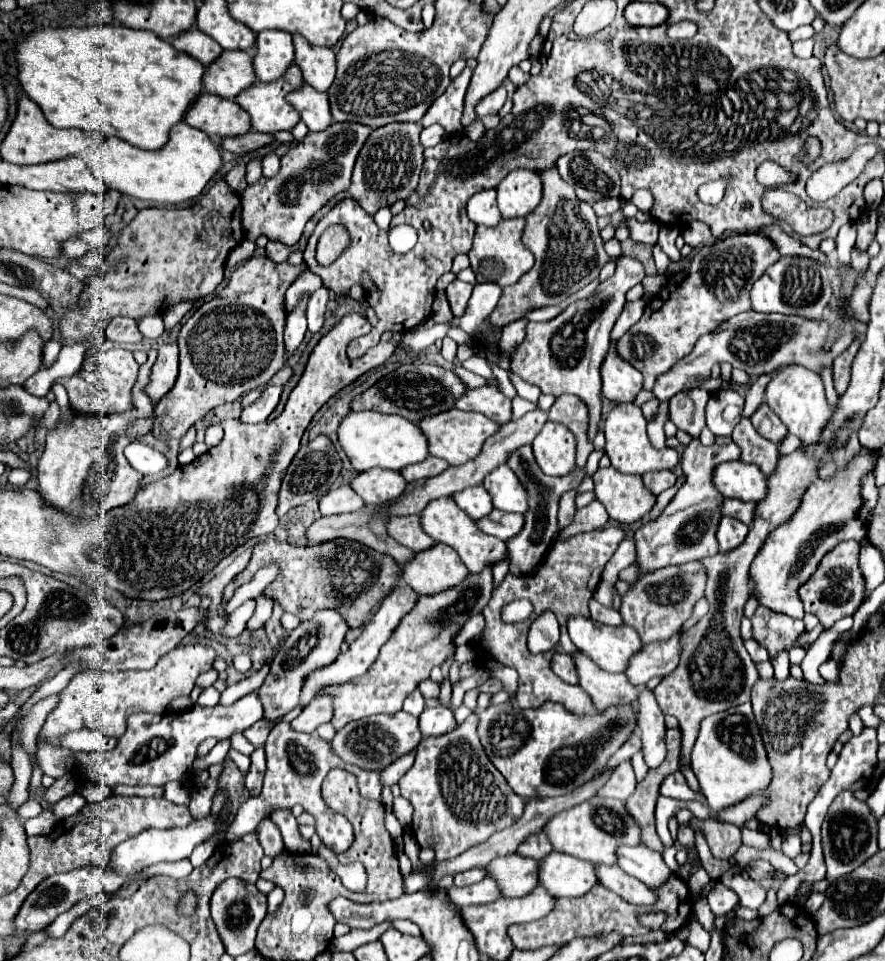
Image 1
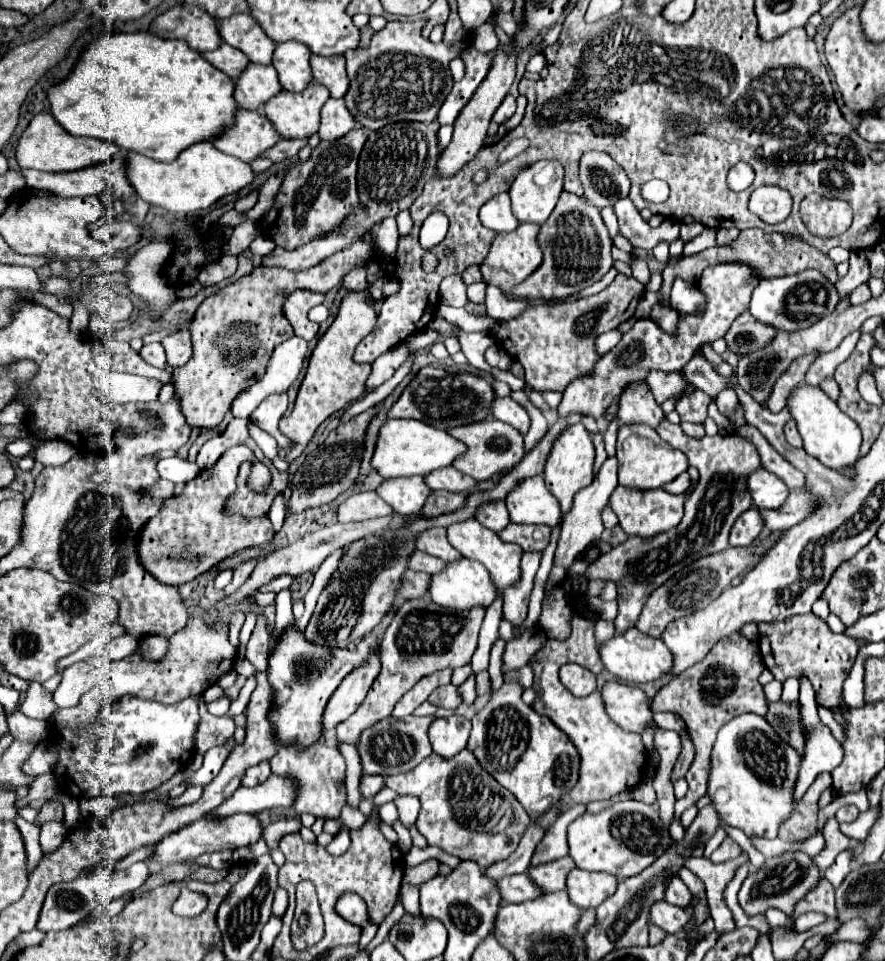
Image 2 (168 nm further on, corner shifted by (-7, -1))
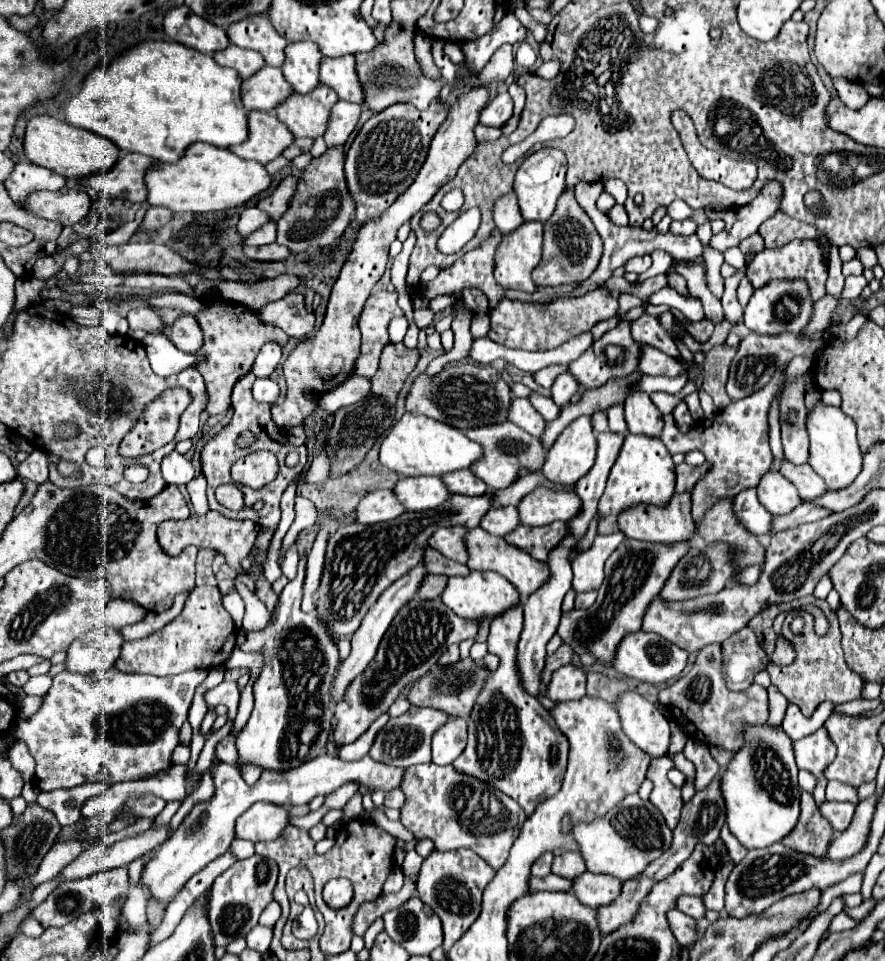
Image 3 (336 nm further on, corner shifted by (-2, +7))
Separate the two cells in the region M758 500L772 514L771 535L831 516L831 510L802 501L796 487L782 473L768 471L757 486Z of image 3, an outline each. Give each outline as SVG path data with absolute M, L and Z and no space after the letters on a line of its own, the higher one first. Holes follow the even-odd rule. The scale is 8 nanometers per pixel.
M768 471L757 486L758 500L773 517L789 515L802 501L796 487L782 473Z
M803 502L796 507L789 515L782 515L780 517L773 517L771 535L776 534L777 531L797 528L802 524L817 522L817 520L824 519L831 516L831 510L823 508L814 503Z

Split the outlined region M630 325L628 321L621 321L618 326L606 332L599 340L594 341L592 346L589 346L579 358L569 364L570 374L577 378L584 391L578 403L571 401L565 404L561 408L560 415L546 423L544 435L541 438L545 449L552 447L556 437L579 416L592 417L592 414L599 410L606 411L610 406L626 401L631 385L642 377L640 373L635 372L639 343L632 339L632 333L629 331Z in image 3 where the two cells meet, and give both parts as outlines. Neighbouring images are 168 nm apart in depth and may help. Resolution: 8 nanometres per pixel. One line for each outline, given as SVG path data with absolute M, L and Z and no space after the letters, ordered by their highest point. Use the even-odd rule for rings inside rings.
M621 321L618 326L594 341L579 358L569 364L570 374L577 378L582 389L600 388L600 386L605 386L609 380L628 377L629 374L634 373L637 356L639 356L639 343L632 339L632 333L629 331L630 325L628 321Z
M634 371L628 377L609 380L605 386L600 386L600 388L584 390L578 403L571 401L565 404L561 408L560 415L546 423L544 435L541 438L544 448L552 447L556 437L579 416L592 417L592 414L599 410L606 411L610 406L626 401L631 385L639 381L641 377L640 373Z

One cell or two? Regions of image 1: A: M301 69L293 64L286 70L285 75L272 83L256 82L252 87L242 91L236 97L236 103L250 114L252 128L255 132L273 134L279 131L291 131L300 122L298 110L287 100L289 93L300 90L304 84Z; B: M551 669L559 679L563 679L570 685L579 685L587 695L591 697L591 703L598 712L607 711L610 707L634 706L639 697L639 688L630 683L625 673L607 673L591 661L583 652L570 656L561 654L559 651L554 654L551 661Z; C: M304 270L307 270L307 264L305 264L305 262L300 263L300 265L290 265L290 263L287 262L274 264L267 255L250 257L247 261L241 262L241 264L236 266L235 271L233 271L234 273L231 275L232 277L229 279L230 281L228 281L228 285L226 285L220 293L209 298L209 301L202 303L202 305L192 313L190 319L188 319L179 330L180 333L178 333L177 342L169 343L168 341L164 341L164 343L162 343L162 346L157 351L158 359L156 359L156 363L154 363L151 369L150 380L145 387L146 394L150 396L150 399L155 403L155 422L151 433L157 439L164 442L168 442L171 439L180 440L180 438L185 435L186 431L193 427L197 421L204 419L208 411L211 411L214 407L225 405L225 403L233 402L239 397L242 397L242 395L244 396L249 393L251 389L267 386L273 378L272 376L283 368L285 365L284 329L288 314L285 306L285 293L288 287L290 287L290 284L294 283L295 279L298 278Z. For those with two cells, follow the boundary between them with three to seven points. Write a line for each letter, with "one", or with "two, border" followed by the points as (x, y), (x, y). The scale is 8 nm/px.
A: one
B: two, border (573, 656), (573, 663), (578, 678), (577, 684)
C: two, border (177, 342), (177, 376), (171, 387), (155, 403)

